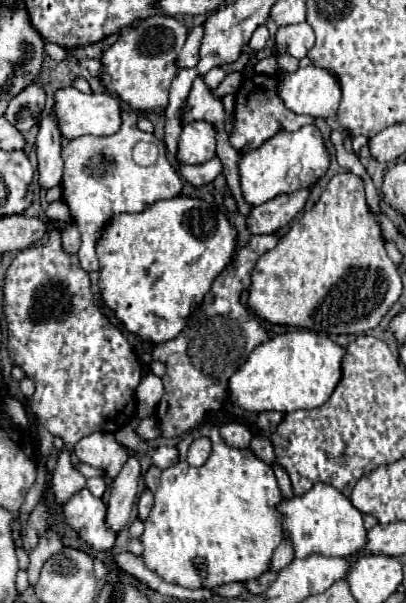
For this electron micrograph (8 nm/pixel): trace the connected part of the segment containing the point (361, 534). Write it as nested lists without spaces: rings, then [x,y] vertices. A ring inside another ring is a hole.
[[[315,483],[303,497],[285,499],[279,505],[279,511],[283,511],[283,533],[293,541],[297,559],[305,559],[313,553],[323,557],[349,557],[367,545],[367,529],[361,511],[331,485]]]

